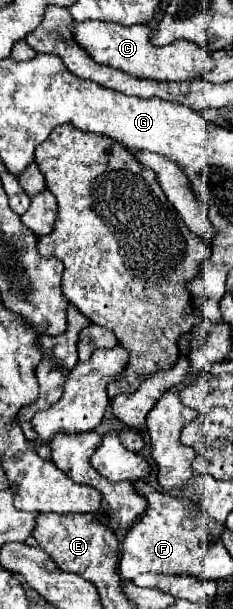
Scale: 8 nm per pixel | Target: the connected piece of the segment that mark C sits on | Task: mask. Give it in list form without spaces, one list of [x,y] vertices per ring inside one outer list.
[[[82,21],[72,25],[72,35],[76,43],[86,49],[86,53],[102,65],[120,69],[136,79],[154,79],[154,81],[186,81],[204,77],[212,69],[212,57],[208,51],[198,49],[198,45],[188,41],[176,41],[164,47],[150,45],[150,27],[148,25],[130,25],[122,27],[112,21]]]

